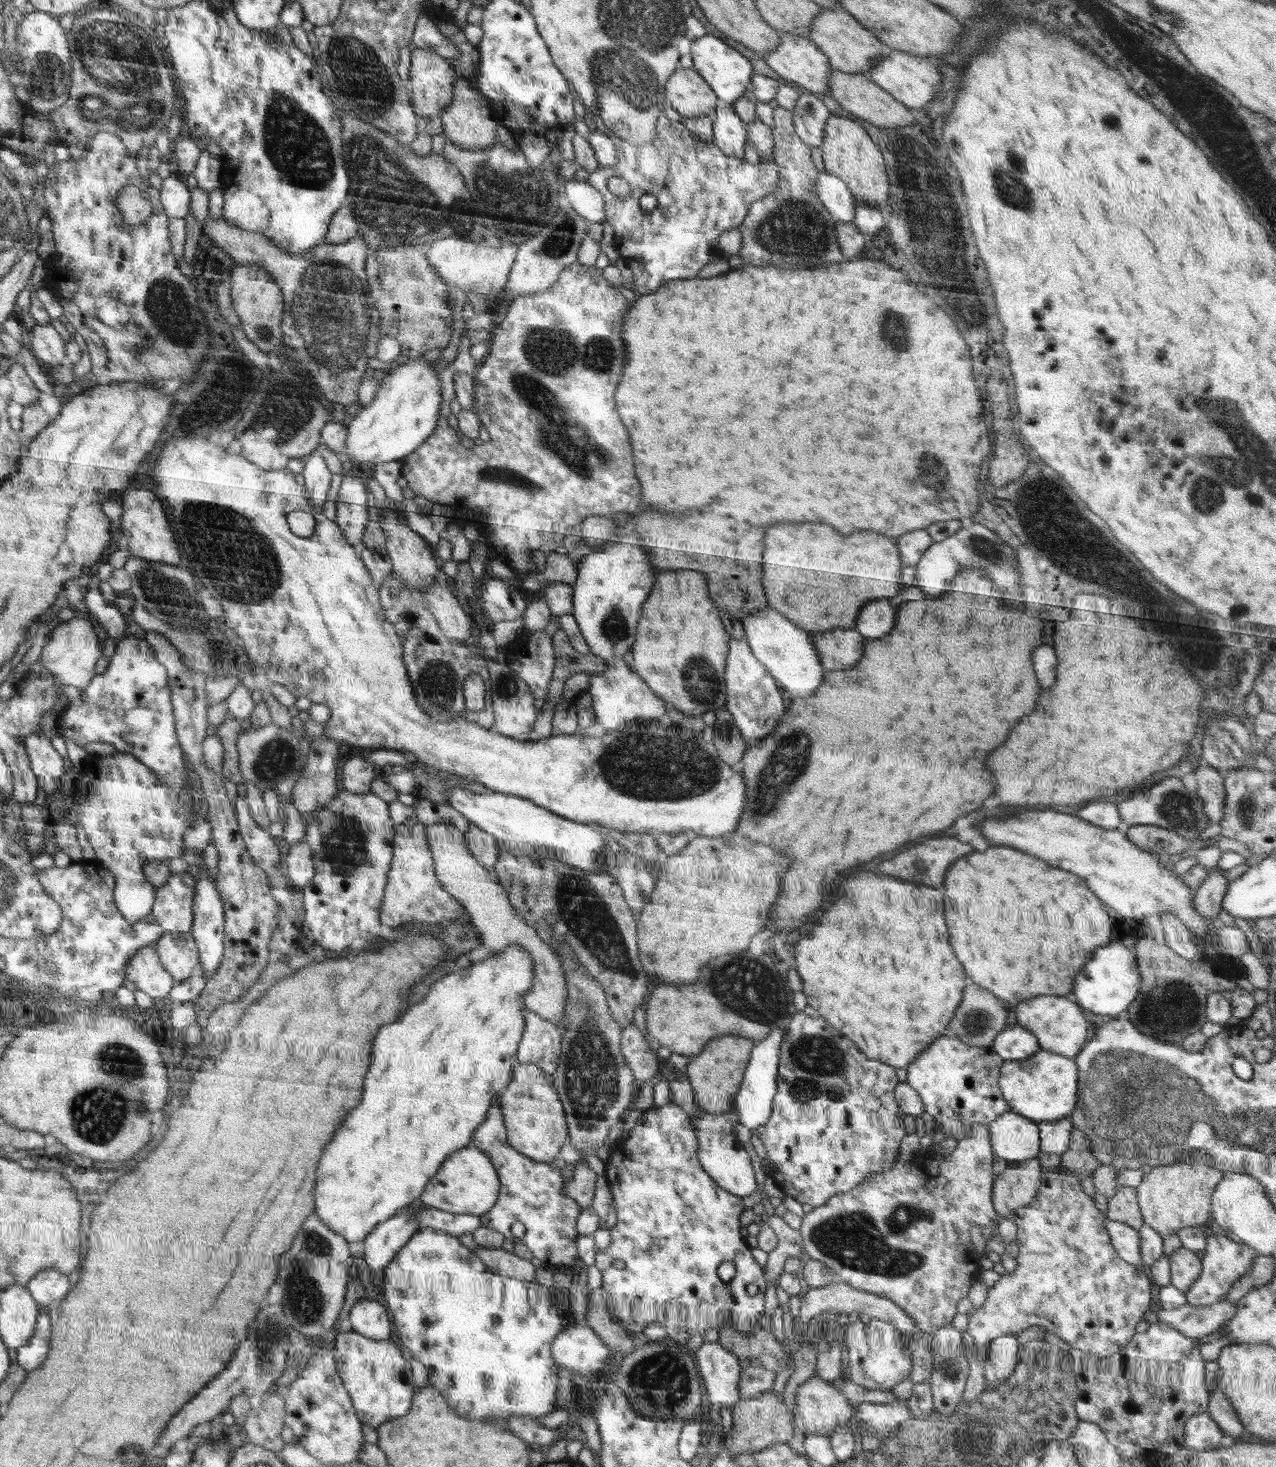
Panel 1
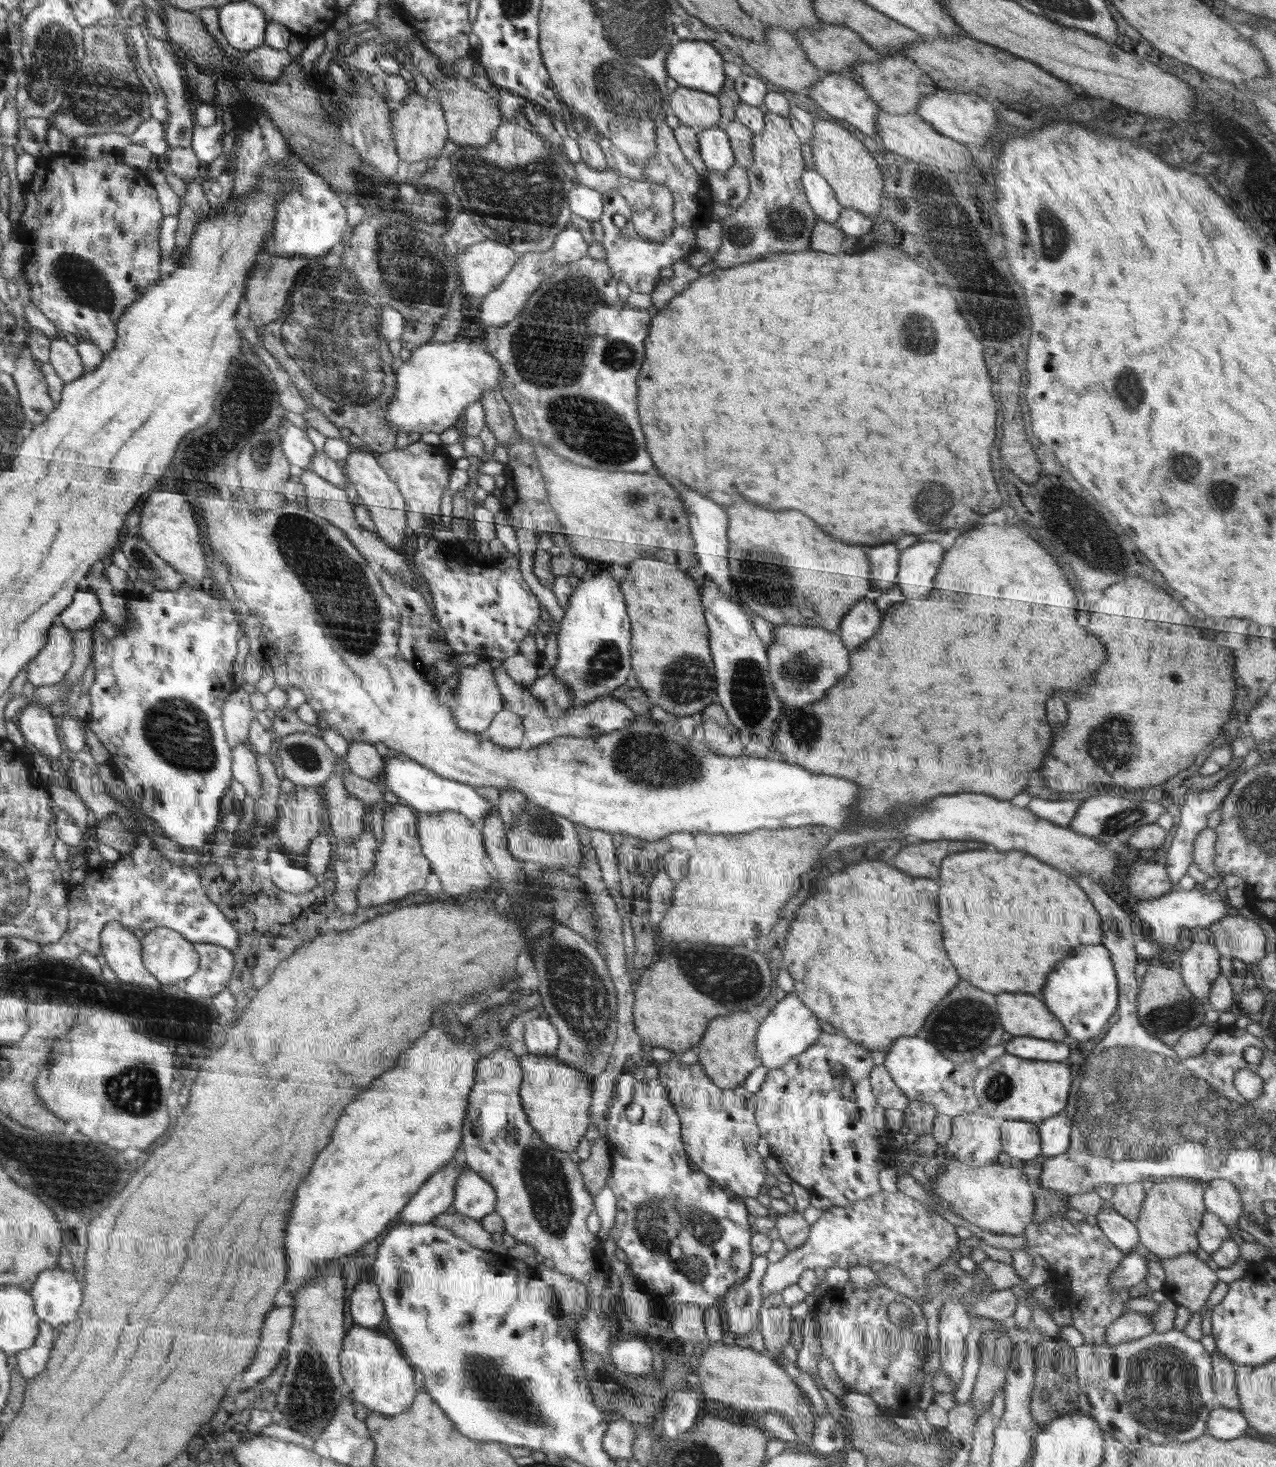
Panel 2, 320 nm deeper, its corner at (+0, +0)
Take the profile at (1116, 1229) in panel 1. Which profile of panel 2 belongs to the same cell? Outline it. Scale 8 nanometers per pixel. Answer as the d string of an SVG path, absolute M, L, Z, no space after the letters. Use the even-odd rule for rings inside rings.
M1106 1205L1100 1209L1095 1217L1098 1219L1098 1227L1101 1228L1106 1238L1126 1254L1140 1243L1135 1223L1124 1218L1124 1215L1116 1212L1116 1209L1111 1205Z

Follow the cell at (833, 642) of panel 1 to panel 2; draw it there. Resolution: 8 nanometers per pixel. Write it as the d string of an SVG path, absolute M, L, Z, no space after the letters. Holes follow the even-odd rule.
M776 625L775 641L767 646L768 668L770 678L782 702L790 708L798 708L820 700L828 688L832 688L840 681L850 668L851 652L844 646L838 632L828 631L816 627L793 625Z

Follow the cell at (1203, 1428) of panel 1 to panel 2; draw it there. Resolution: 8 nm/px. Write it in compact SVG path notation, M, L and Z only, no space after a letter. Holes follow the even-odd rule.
M1220 1406L1209 1414L1205 1434L1217 1439L1232 1440L1242 1436L1246 1428L1248 1423L1240 1410Z

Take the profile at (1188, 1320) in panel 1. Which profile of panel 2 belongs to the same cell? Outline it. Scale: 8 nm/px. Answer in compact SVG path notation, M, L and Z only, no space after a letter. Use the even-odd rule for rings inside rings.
M1130 1311L1119 1317L1105 1330L1104 1343L1110 1346L1136 1340L1153 1332L1151 1314Z

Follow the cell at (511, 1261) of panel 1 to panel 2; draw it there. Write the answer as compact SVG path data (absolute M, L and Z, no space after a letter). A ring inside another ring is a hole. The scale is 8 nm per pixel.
M443 1212L438 1217L434 1217L431 1223L447 1227L448 1230L454 1231L456 1235L471 1243L477 1249L494 1251L496 1253L507 1252L505 1246L498 1246L492 1240L492 1233L488 1232L479 1221L463 1216L458 1212L454 1214Z

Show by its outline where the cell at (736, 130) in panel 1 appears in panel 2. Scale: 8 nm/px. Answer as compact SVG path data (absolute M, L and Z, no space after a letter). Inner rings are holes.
M720 126L703 129L698 134L700 156L708 170L728 172L736 163L732 146L724 129Z

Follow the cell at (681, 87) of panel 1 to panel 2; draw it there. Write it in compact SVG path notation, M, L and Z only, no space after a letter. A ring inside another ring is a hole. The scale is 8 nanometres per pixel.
M678 86L672 92L669 106L682 125L701 131L719 124L721 102L718 99L708 92Z

